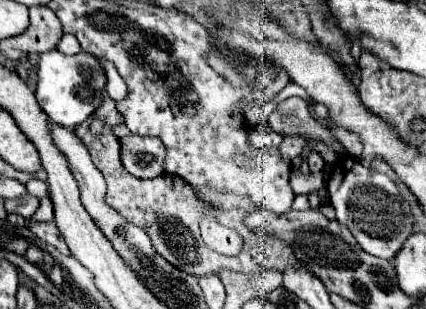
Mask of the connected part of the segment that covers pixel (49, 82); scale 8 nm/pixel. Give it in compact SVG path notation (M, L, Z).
M60 51L42 53L38 59L38 85L36 85L36 99L46 111L48 119L54 123L62 123L62 127L78 127L86 121L100 105L102 93L106 89L106 71L96 57L90 53L78 55L64 55Z

